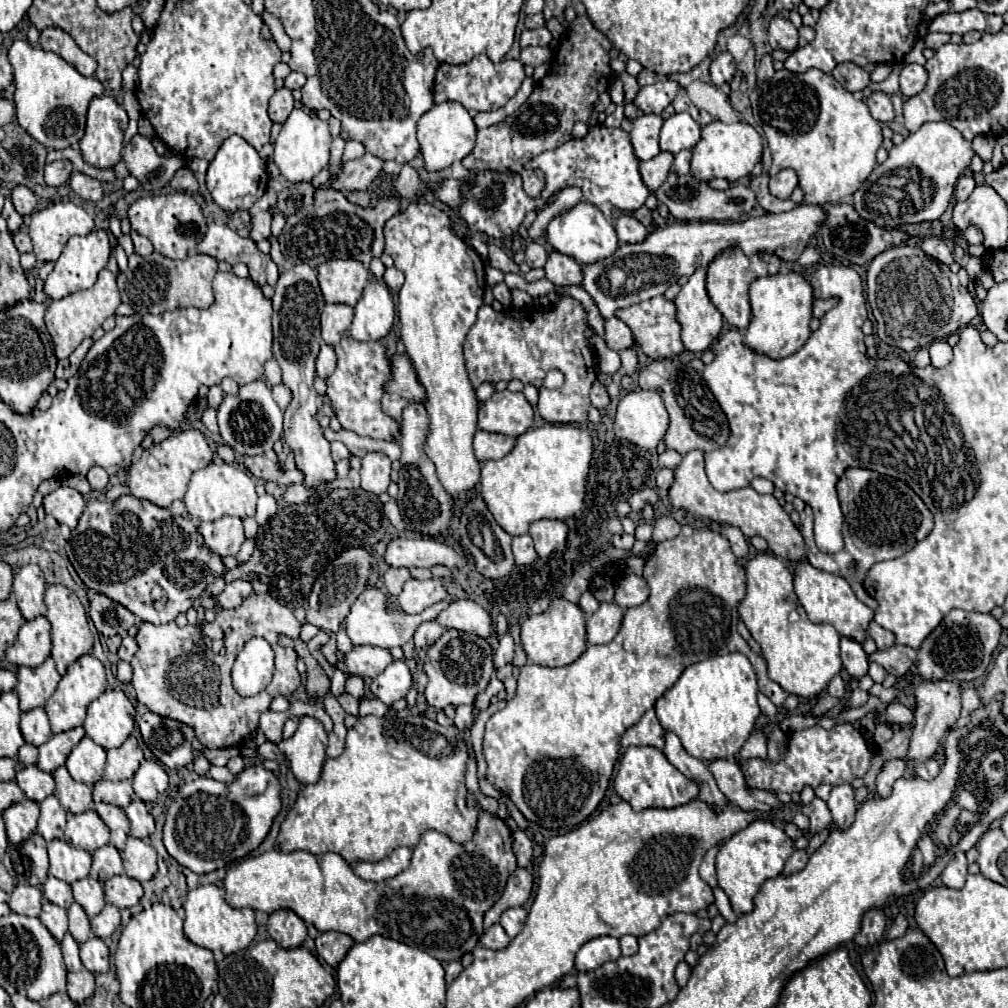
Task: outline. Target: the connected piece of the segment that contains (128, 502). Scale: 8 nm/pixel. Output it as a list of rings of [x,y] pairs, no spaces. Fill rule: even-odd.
[[[132,494],[120,496],[116,502],[90,500],[78,526],[72,530],[72,538],[66,544],[66,554],[88,588],[112,598],[114,602],[126,606],[140,620],[152,624],[170,622],[178,612],[186,612],[192,606],[192,600],[196,600],[206,586],[224,572],[222,558],[204,546],[202,534],[192,520],[174,516],[168,508],[138,500]],[[154,588],[162,590],[162,600],[160,596],[152,596]]]

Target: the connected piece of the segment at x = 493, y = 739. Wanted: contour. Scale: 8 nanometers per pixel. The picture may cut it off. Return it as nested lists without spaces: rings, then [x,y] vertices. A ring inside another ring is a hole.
[[[684,524],[676,538],[664,540],[654,548],[646,560],[642,578],[650,586],[650,596],[644,604],[626,610],[612,642],[588,644],[578,660],[560,668],[546,668],[528,662],[520,668],[514,698],[486,722],[482,742],[482,754],[488,764],[486,778],[496,790],[508,794],[524,818],[534,824],[552,830],[570,830],[598,808],[618,760],[620,736],[636,724],[642,714],[680,678],[682,670],[694,662],[716,654],[746,654],[756,670],[758,690],[778,708],[784,706],[788,694],[768,678],[764,658],[754,654],[738,634],[738,606],[746,596],[746,570],[722,534]]]

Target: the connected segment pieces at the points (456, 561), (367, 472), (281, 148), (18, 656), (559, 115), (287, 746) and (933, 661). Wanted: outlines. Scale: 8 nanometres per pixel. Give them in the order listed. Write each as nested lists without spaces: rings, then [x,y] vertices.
[[[392,538],[386,544],[384,552],[384,562],[392,568],[404,566],[404,568],[414,568],[414,566],[436,566],[444,564],[448,568],[460,568],[464,560],[460,554],[436,540],[430,538]]]
[[[368,452],[362,458],[360,478],[362,478],[364,490],[374,492],[374,494],[386,492],[390,484],[390,458],[382,452]]]
[[[294,108],[274,142],[274,164],[280,174],[290,182],[310,182],[322,168],[328,166],[332,136],[328,132],[328,122],[320,118],[310,118],[304,110]]]
[[[38,616],[34,620],[26,620],[22,626],[20,626],[20,632],[18,632],[18,638],[14,642],[12,648],[8,648],[6,652],[6,658],[16,664],[16,666],[30,666],[30,668],[36,668],[40,666],[48,656],[50,656],[50,622],[44,618],[44,616]]]
[[[578,16],[570,24],[566,38],[560,42],[556,64],[548,76],[536,84],[530,98],[504,122],[478,130],[476,146],[462,160],[462,166],[472,172],[522,172],[530,158],[568,142],[572,138],[574,124],[588,122],[598,96],[612,84],[610,60],[616,56],[618,50],[608,42],[608,38],[598,32],[586,16]]]
[[[302,716],[294,736],[276,746],[284,752],[296,780],[300,784],[314,784],[326,762],[326,744],[328,734],[324,732],[324,726],[316,718]]]
[[[952,610],[944,616],[940,626],[926,638],[926,642],[918,650],[916,672],[926,680],[948,678],[960,680],[964,684],[978,680],[990,664],[990,656],[998,646],[1000,632],[1002,632],[1000,622],[992,614]]]

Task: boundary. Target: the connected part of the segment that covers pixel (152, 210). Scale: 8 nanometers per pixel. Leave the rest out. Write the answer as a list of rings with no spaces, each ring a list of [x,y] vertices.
[[[186,192],[140,198],[134,204],[130,204],[128,220],[132,230],[146,236],[152,242],[154,250],[168,258],[186,258],[190,252],[196,250],[196,244],[206,232],[206,220],[204,220],[202,208],[196,204],[194,196]]]

